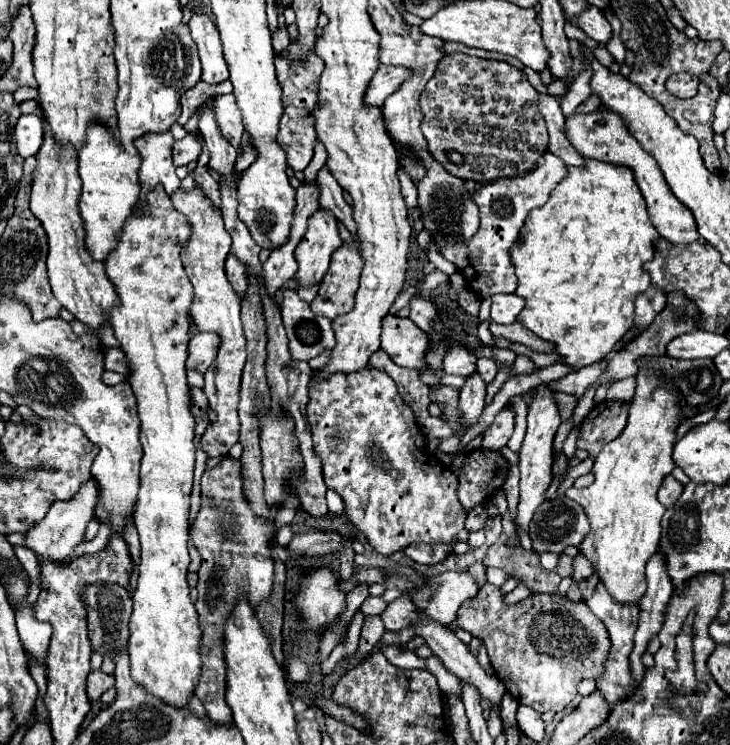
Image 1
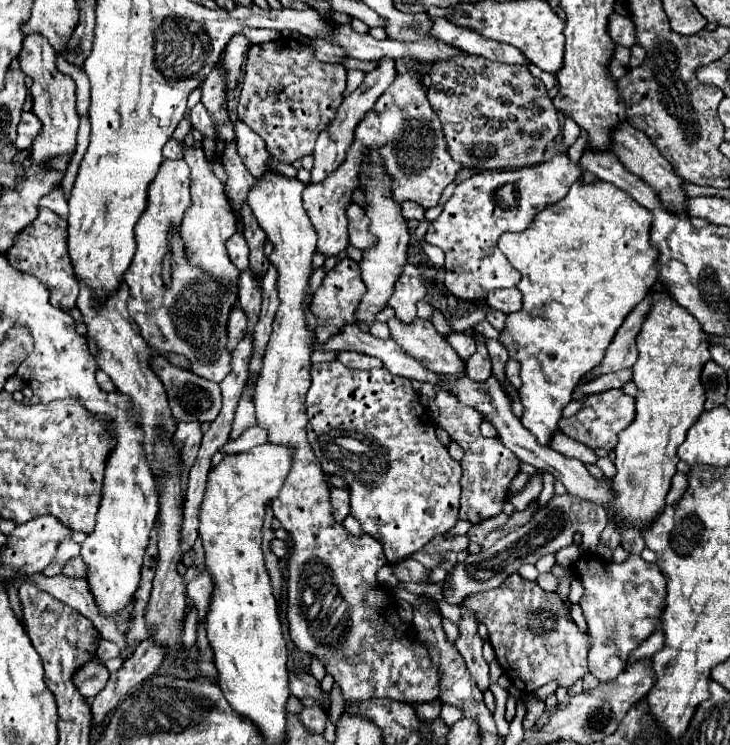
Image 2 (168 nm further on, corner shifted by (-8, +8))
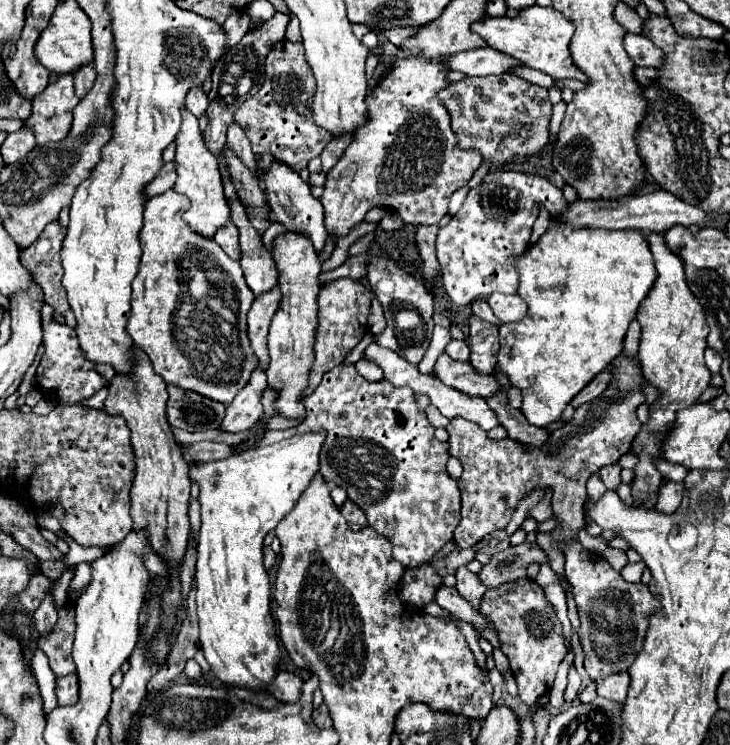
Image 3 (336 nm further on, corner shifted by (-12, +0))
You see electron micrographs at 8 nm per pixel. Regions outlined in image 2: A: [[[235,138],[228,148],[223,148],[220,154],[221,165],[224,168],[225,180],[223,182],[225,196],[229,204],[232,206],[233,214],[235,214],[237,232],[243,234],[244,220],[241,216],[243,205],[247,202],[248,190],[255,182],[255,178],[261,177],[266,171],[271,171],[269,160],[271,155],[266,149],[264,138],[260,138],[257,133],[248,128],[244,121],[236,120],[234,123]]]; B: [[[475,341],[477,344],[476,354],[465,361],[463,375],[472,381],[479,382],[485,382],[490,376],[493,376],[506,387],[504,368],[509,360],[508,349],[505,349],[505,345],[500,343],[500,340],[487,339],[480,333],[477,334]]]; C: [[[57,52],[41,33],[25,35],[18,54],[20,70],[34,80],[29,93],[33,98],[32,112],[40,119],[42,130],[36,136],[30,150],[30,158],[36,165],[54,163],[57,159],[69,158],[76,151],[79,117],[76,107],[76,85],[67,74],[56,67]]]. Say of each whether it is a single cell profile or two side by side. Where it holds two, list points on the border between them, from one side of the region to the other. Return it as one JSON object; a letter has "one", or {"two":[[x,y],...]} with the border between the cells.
{"A":{"two":[[234,139],[237,155],[254,178]]},"B":{"two":[[485,338],[484,345],[490,359],[492,375]]},"C":"one"}

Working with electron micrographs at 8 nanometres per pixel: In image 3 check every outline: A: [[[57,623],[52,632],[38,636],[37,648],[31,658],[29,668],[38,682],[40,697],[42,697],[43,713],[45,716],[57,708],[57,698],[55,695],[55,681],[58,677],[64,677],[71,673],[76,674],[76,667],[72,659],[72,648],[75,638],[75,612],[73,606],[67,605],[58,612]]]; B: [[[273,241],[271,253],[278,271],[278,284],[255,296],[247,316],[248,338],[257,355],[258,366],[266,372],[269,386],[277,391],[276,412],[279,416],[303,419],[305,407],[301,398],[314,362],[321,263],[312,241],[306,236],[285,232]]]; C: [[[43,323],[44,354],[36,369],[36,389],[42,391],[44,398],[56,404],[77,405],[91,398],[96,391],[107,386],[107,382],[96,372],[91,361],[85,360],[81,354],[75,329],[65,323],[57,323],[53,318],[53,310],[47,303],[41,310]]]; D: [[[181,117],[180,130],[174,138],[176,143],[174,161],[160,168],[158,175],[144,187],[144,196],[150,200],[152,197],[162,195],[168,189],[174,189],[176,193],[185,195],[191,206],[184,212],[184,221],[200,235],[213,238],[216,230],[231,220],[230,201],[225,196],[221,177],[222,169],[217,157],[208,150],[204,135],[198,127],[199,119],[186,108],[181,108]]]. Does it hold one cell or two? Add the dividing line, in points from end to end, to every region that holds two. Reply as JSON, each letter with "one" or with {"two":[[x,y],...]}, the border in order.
{"A":{"two":[[37,646],[47,658],[49,668],[56,678]]},"B":{"two":[[278,283],[282,296],[267,330],[266,347],[269,362],[265,371]]},"C":"one","D":{"two":[[173,161],[176,176],[171,188]]}}

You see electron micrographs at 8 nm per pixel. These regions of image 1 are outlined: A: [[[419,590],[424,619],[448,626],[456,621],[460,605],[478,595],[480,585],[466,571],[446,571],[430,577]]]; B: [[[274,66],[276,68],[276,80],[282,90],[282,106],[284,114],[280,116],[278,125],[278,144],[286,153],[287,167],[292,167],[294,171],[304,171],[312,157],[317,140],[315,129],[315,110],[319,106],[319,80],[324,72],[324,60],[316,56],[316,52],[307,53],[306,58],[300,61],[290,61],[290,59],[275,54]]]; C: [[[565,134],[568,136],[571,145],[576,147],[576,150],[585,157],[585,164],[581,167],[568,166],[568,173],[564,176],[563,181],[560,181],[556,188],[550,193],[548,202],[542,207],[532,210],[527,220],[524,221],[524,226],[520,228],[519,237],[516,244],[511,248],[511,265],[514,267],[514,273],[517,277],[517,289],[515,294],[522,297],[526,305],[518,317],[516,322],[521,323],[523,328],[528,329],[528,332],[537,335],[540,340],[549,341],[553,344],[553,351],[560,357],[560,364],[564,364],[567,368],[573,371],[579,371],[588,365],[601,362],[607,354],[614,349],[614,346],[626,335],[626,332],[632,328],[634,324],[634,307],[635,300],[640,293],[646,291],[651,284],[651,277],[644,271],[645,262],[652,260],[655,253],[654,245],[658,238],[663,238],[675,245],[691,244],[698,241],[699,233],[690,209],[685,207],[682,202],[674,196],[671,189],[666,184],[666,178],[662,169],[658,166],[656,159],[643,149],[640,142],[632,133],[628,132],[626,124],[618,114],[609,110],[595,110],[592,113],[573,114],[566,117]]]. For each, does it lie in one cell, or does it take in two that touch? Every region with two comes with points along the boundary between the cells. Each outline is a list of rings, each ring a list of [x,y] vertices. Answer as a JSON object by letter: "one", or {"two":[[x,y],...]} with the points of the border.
{"A":"one","B":"one","C":{"two":[[585,158],[627,166],[633,172],[649,221],[659,237]]}}

